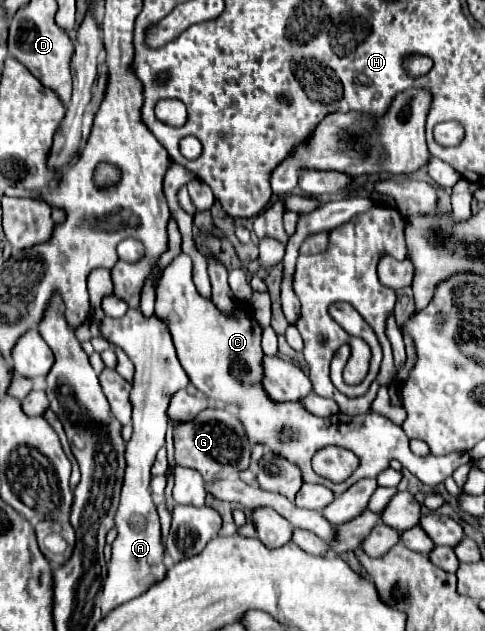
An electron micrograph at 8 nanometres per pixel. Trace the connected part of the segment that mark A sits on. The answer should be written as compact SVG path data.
M129 309L121 319L101 321L101 331L111 343L121 347L135 365L135 383L131 391L133 437L125 449L125 479L121 487L119 507L113 519L117 539L111 545L111 561L107 563L107 579L101 591L101 615L107 615L115 607L143 595L167 573L167 567L163 563L161 525L151 499L149 479L155 455L165 445L169 397L177 389L185 389L189 379L179 365L169 331L165 329L165 325L161 325L161 321L157 321L155 315L151 319L145 319L139 309Z

